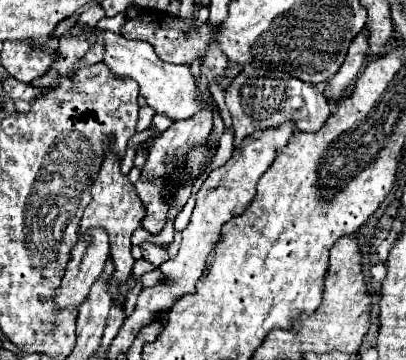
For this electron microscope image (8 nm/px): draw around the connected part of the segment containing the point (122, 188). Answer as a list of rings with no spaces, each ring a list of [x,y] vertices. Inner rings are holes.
[[[105,156],[105,164],[101,166],[101,172],[93,184],[91,192],[93,200],[85,208],[85,214],[79,224],[79,234],[85,230],[93,228],[103,228],[109,236],[109,246],[111,246],[111,262],[113,262],[113,274],[107,280],[107,288],[113,300],[117,300],[117,308],[125,312],[125,294],[119,292],[119,286],[127,282],[131,268],[133,268],[133,256],[131,256],[131,234],[135,228],[139,228],[139,222],[145,218],[145,208],[141,200],[135,196],[133,186],[129,184],[129,178],[119,172],[119,160],[113,160],[113,156]]]

